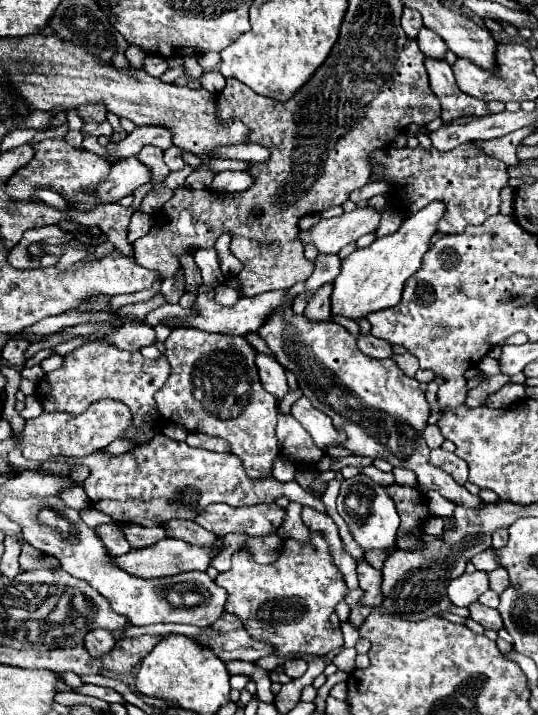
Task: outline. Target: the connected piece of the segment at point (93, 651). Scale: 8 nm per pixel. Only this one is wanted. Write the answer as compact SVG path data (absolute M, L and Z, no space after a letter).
M107 630L91 632L91 636L87 636L87 640L85 640L85 648L87 648L89 656L93 656L93 658L105 656L107 652L111 652L111 648L113 648L113 646L115 646L113 634L111 634L111 632L107 632Z

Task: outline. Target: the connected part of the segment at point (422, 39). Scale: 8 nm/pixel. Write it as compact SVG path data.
M423 28L423 30L419 32L417 42L419 42L419 48L423 50L423 54L425 54L427 58L445 60L447 44L443 44L443 40L439 40L439 36L435 36L435 32L431 32L429 28Z

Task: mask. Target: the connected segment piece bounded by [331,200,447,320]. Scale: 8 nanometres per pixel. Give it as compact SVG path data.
M439 200L427 204L417 214L403 220L401 228L395 234L377 238L371 246L359 248L341 260L341 274L333 282L331 308L333 314L341 314L347 318L365 318L369 312L377 312L383 308L391 308L401 300L403 284L409 276L413 276L421 264L423 256L429 250L433 234L437 234L437 224L447 212L447 206Z

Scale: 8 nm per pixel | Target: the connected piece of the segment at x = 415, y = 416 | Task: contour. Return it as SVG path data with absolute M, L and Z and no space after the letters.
M281 310L267 318L257 330L269 344L277 362L297 374L303 394L311 404L333 420L333 426L347 436L341 444L355 456L383 458L393 466L409 468L417 474L419 484L427 490L437 490L443 498L457 506L483 508L479 496L457 484L447 472L429 464L429 448L423 440L423 430L429 418L429 406L415 378L405 376L393 360L377 360L363 354L351 332L343 326L327 322L309 322L293 310Z

